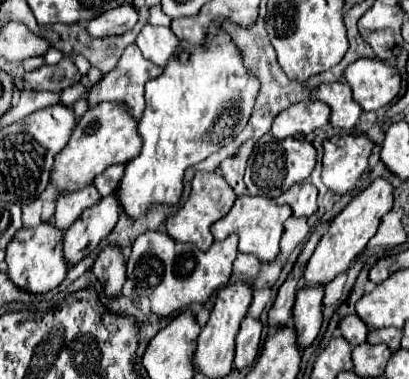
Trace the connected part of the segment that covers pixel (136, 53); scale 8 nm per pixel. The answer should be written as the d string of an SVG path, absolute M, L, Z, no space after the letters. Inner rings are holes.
M130 44L116 68L104 74L90 90L88 104L98 104L100 100L126 102L132 116L138 120L144 112L144 84L162 72L160 66L148 62L136 44Z

